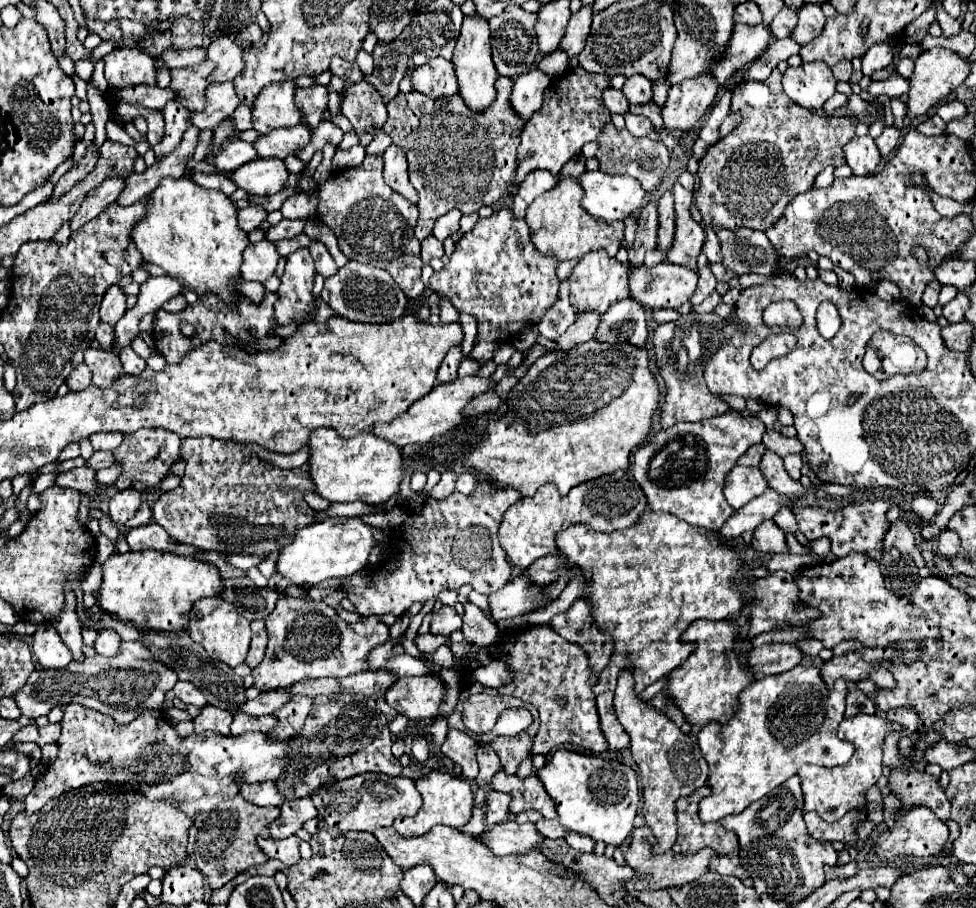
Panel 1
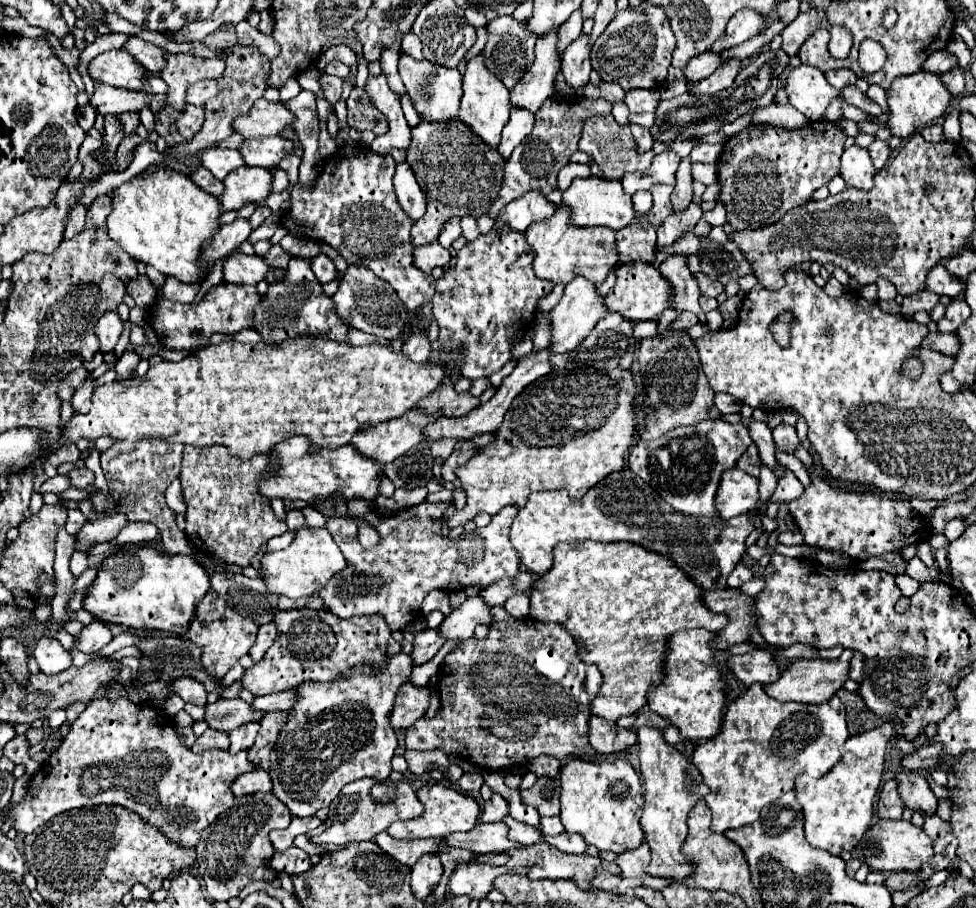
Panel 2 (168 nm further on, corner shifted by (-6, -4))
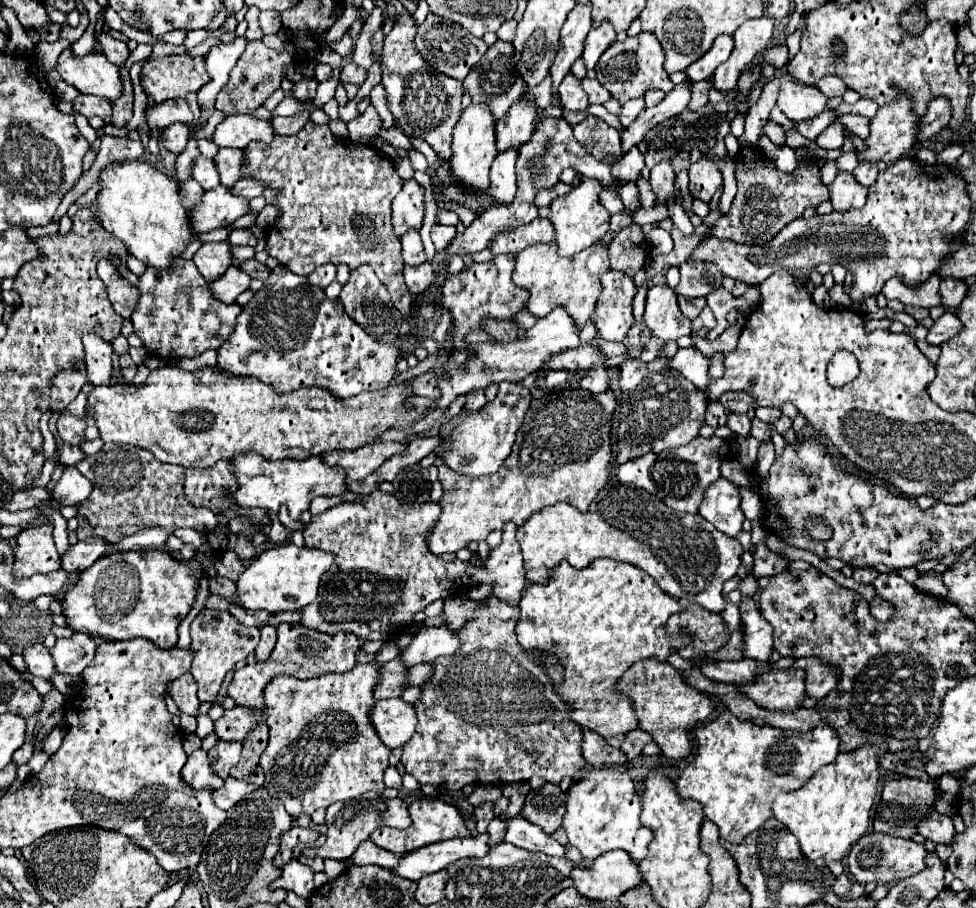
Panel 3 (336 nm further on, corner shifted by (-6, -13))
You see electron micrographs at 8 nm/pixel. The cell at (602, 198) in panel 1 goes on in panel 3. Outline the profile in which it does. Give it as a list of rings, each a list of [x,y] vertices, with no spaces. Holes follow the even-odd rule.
[[[585,179],[565,197],[555,199],[549,209],[549,219],[555,225],[555,241],[559,245],[559,255],[563,257],[571,257],[587,247],[591,247],[593,243],[599,243],[605,233],[609,231],[609,211],[599,203],[599,193],[601,193],[601,185],[597,179]]]

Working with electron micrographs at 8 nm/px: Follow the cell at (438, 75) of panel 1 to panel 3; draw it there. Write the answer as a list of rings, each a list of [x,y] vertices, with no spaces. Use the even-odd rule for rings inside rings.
[[[397,5],[397,13],[399,17],[385,39],[381,55],[383,87],[387,91],[391,113],[397,119],[395,127],[399,127],[405,135],[425,139],[439,157],[451,157],[451,135],[461,113],[463,85],[457,79],[447,77],[425,63],[413,43],[417,29],[411,15],[401,5]]]

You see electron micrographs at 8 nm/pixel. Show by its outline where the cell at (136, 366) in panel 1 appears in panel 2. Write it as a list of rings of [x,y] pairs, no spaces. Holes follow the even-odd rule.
[[[127,346],[125,352],[121,354],[117,366],[115,366],[117,374],[121,374],[123,378],[131,378],[133,372],[135,372],[135,368],[137,368],[137,364],[139,364],[139,360],[141,360],[141,358],[139,358],[139,354],[135,352],[135,348],[133,348],[133,346]]]

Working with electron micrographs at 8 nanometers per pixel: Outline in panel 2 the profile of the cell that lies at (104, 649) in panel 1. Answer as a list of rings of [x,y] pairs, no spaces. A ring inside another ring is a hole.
[[[93,620],[89,626],[83,626],[81,634],[75,636],[73,650],[79,650],[79,652],[97,652],[105,644],[109,644],[111,638],[113,638],[113,634],[109,632],[109,628],[103,622]]]

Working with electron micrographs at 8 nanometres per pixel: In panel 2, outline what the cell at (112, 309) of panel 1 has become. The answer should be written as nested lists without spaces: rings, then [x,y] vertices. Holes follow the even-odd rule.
[[[117,312],[103,314],[97,320],[97,324],[93,326],[93,332],[99,338],[99,352],[103,352],[103,354],[113,352],[115,350],[115,344],[119,340],[121,330],[123,330],[123,322],[121,322],[121,318],[119,318]]]

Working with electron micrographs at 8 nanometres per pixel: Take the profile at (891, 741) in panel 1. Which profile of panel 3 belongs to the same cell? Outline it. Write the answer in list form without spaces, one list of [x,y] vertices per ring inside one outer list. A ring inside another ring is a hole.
[[[935,807],[927,809],[925,821],[919,821],[917,831],[935,843],[951,843],[955,837],[955,827],[953,827],[951,819],[947,815],[941,815],[939,811],[935,811]]]

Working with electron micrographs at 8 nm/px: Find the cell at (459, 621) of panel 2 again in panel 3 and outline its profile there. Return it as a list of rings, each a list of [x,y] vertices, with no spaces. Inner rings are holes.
[[[427,627],[419,631],[413,643],[401,651],[401,657],[407,667],[413,667],[423,661],[435,661],[435,657],[455,653],[459,649],[459,631],[449,627]]]

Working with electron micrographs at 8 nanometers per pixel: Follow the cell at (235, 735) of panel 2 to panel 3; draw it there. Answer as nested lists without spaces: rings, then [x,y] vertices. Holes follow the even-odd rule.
[[[217,741],[217,745],[209,751],[209,759],[211,765],[215,769],[215,773],[223,779],[229,777],[231,767],[235,767],[239,763],[239,753],[243,749],[241,741]]]

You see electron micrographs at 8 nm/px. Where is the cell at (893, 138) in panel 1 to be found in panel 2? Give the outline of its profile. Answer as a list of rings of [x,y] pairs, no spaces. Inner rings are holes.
[[[875,140],[875,142],[867,148],[867,152],[869,152],[871,162],[875,164],[875,168],[877,168],[877,170],[879,170],[881,166],[885,166],[885,164],[887,164],[889,154],[891,154],[891,150],[889,150],[887,142],[881,142],[881,140]]]

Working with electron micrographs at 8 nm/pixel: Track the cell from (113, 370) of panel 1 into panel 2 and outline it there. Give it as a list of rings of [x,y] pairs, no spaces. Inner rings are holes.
[[[85,380],[85,386],[79,388],[79,390],[75,392],[75,396],[71,398],[73,414],[87,414],[87,412],[89,412],[93,390],[95,390],[95,382],[93,382],[93,380]]]

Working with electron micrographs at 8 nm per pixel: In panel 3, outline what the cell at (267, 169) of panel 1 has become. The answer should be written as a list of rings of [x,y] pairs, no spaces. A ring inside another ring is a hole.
[[[219,185],[207,191],[203,201],[191,209],[191,229],[195,233],[209,233],[235,223],[245,213],[249,213],[249,199],[235,195],[231,187]]]

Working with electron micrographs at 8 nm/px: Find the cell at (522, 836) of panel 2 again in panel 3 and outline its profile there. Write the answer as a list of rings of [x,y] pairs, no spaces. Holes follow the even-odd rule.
[[[497,817],[497,819],[493,819],[493,821],[489,823],[489,829],[487,829],[487,833],[489,833],[489,845],[491,845],[491,847],[493,847],[495,843],[499,845],[499,843],[503,841],[505,833],[507,833],[505,821],[501,821],[499,817]]]

